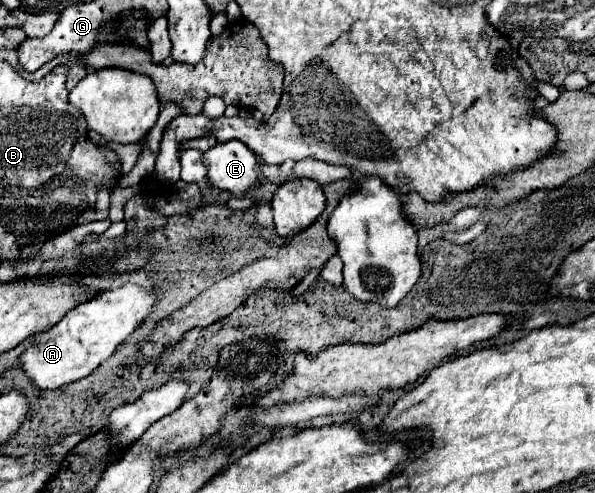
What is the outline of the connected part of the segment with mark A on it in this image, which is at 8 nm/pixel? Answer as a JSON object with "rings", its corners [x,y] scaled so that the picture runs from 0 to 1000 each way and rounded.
{"rings":[[[222,574],[171,590],[165,602],[114,631],[87,667],[64,675],[57,684],[57,696],[34,724],[34,748],[71,793],[97,789],[111,777],[151,761],[225,667],[235,663],[242,643],[252,635],[262,602],[262,594],[245,594],[239,582]]]}

